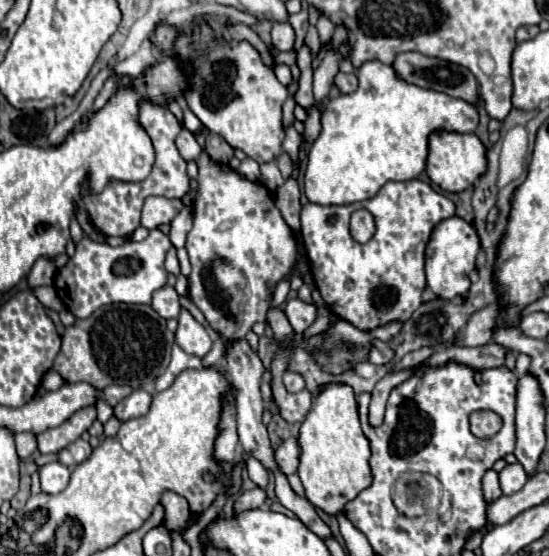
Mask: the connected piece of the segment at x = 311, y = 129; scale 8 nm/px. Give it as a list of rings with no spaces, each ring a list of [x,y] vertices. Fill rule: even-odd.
[[[314,106],[308,112],[308,120],[304,122],[304,128],[306,128],[306,132],[304,132],[306,140],[314,142],[318,138],[318,134],[320,134],[320,110],[318,110],[318,106]]]

